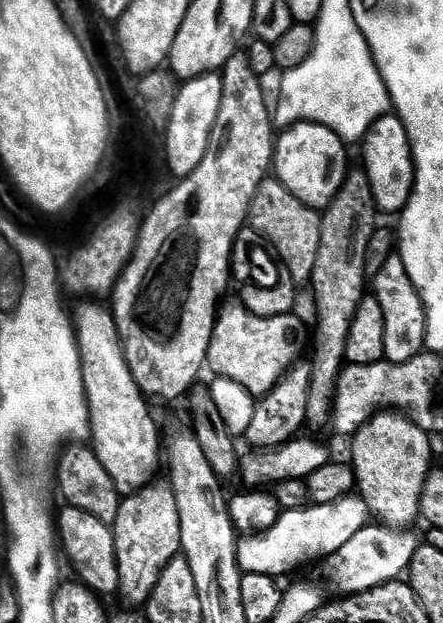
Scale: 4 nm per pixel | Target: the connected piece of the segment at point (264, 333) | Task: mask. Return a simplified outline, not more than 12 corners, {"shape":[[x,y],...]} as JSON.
{"shape":[[219,311],[207,369],[263,395],[289,369],[295,313]]}

